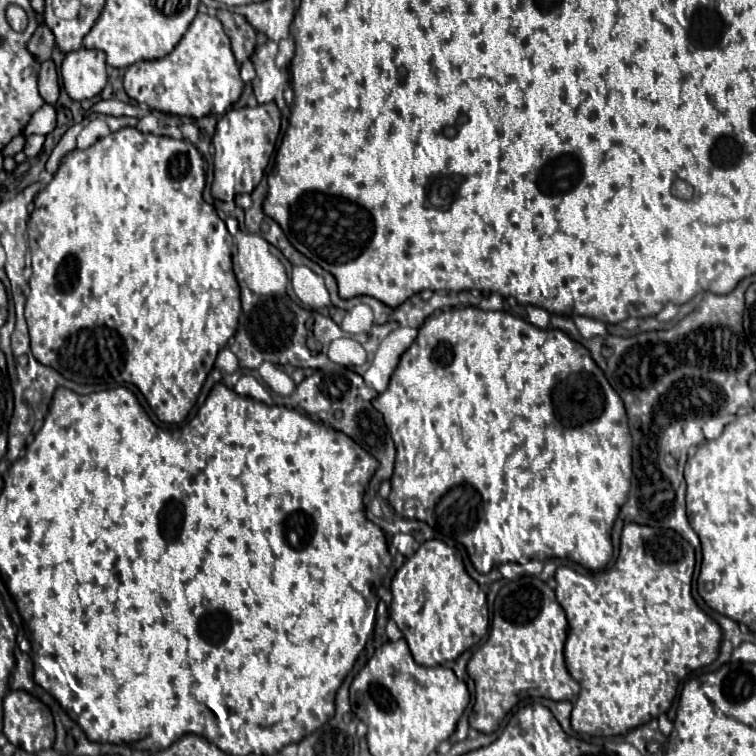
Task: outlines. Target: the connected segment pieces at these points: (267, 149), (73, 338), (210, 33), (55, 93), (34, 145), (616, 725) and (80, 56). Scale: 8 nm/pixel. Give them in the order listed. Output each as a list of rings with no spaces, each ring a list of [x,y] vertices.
[[[274,102],[258,104],[254,108],[244,106],[238,110],[228,110],[216,124],[216,134],[212,138],[214,147],[214,180],[211,194],[215,199],[232,202],[242,192],[252,192],[264,176],[264,168],[276,148],[280,132],[280,110]]]
[[[122,128],[106,138],[100,138],[86,150],[72,150],[56,170],[52,182],[36,194],[34,210],[28,220],[28,244],[32,256],[32,276],[30,276],[30,296],[26,298],[26,322],[32,340],[32,354],[38,362],[56,368],[64,378],[78,384],[96,384],[104,388],[134,384],[148,400],[154,414],[168,424],[180,424],[186,420],[188,412],[196,404],[198,392],[214,366],[216,354],[234,336],[238,316],[240,316],[240,286],[236,280],[234,292],[234,272],[230,245],[233,237],[226,224],[220,220],[214,206],[206,204],[202,198],[204,190],[204,168],[202,156],[196,146],[188,140],[174,140],[168,136],[142,134],[136,128]]]
[[[198,14],[194,18],[188,32],[170,54],[156,60],[140,60],[128,66],[124,74],[124,90],[130,98],[170,116],[202,118],[210,114],[224,114],[240,98],[242,88],[244,82],[230,48],[230,40],[220,20],[208,14]]]
[[[44,60],[40,68],[40,78],[38,78],[38,88],[40,96],[48,104],[56,104],[60,95],[60,86],[58,76],[56,76],[56,64],[52,60]]]
[[[30,134],[30,136],[26,136],[24,154],[26,154],[28,158],[36,156],[36,154],[42,150],[42,144],[44,144],[44,136],[38,136],[38,134]]]
[[[626,524],[624,526],[622,542],[620,542],[620,554],[618,554],[616,562],[611,568],[602,572],[594,572],[589,576],[578,573],[566,566],[561,566],[557,569],[555,573],[557,582],[555,588],[556,600],[564,608],[566,618],[568,618],[568,636],[566,636],[566,642],[564,642],[564,658],[566,658],[568,672],[580,684],[580,696],[578,696],[574,708],[572,708],[572,728],[576,732],[590,734],[590,736],[604,736],[604,738],[622,736],[622,734],[638,728],[640,724],[646,724],[652,718],[658,718],[660,714],[664,714],[672,706],[672,700],[676,696],[676,688],[678,688],[680,680],[684,680],[690,670],[698,670],[698,668],[710,664],[718,656],[722,630],[694,602],[692,592],[690,592],[692,590],[692,574],[694,574],[694,548],[680,534],[676,534],[672,530],[650,528],[650,526],[640,526],[640,524]]]
[[[78,48],[62,60],[62,82],[72,100],[94,98],[106,86],[106,54]]]

